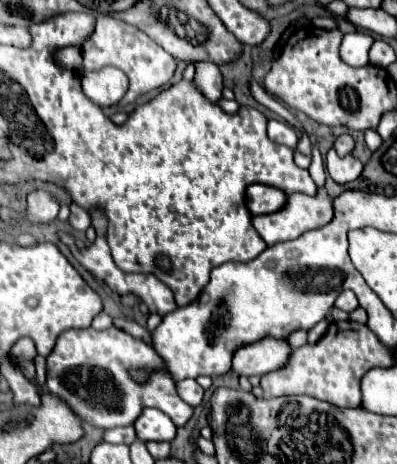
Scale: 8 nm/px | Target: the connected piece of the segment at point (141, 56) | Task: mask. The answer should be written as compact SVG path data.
M100 17L96 21L94 33L82 43L82 57L84 57L86 71L96 71L100 67L112 65L122 69L128 75L130 79L128 95L124 95L116 107L126 107L134 103L140 95L166 85L176 71L176 59L168 55L156 41L152 41L146 33L136 29L134 25L128 25L124 21L116 21L110 17Z

